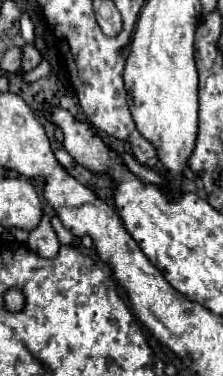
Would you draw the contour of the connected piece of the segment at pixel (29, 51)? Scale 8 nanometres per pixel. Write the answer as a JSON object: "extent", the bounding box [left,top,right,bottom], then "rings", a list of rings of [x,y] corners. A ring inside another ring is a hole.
{"extent":[22,44,42,72],"rings":[[[26,44],[26,46],[22,48],[22,52],[24,52],[24,58],[22,58],[22,70],[24,70],[24,72],[34,70],[34,68],[42,62],[42,54],[38,52],[38,48],[36,48],[34,44]]]}

